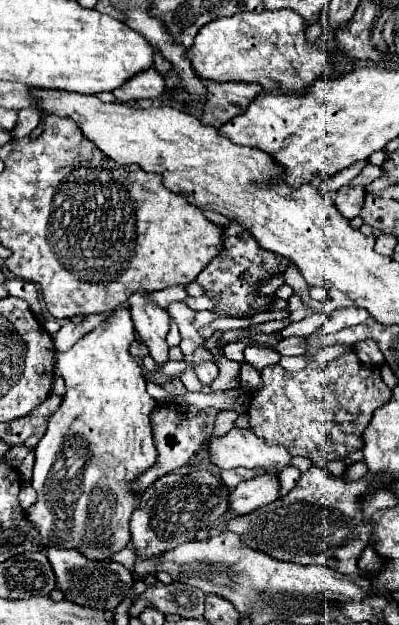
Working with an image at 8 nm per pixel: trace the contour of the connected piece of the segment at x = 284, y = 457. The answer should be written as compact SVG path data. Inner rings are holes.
M232 428L220 438L210 438L208 458L220 470L228 468L266 468L272 474L290 466L290 454L284 446L268 446L252 430Z

